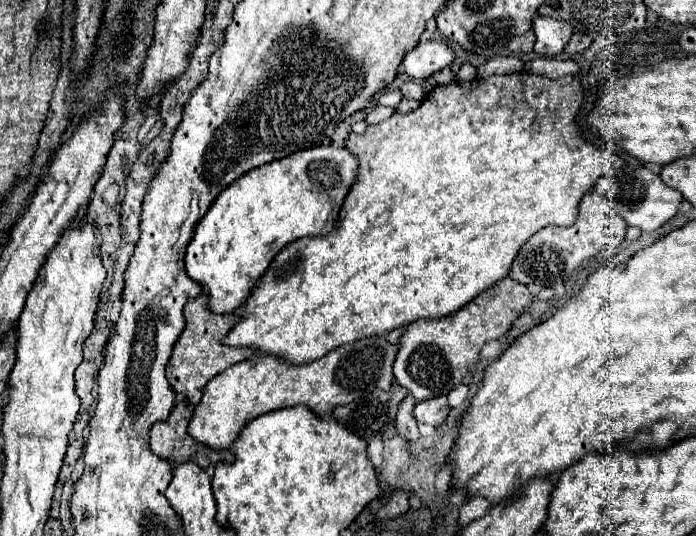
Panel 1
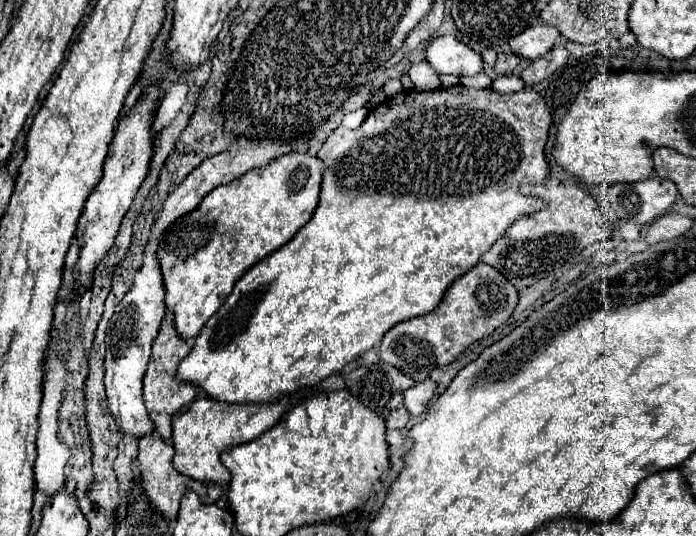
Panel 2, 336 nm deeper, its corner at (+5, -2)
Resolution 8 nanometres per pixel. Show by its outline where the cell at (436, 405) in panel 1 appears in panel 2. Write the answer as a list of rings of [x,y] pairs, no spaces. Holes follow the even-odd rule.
[[[424,380],[416,386],[412,386],[410,390],[406,390],[404,394],[404,406],[412,416],[420,416],[426,412],[432,396],[436,392],[436,382],[432,380]]]

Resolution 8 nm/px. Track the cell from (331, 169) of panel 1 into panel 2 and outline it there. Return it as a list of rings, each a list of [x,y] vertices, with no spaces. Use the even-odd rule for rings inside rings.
[[[290,152],[270,160],[262,168],[252,168],[230,184],[218,186],[204,196],[200,206],[172,224],[160,242],[158,258],[166,288],[166,306],[176,316],[176,330],[184,340],[196,338],[208,318],[224,304],[240,276],[256,262],[284,246],[314,214],[322,190],[324,162],[308,152]]]

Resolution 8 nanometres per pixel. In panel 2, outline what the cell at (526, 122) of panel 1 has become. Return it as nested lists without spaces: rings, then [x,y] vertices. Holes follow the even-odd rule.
[[[458,84],[452,88],[440,88],[434,92],[414,92],[414,90],[400,92],[394,98],[388,98],[384,104],[370,110],[370,114],[366,116],[360,128],[348,130],[344,126],[338,126],[326,138],[326,142],[318,152],[318,158],[324,160],[328,172],[322,180],[320,204],[312,220],[306,226],[302,226],[288,244],[284,244],[282,248],[278,248],[276,252],[260,260],[236,282],[224,306],[204,324],[204,330],[198,334],[190,354],[180,362],[176,376],[180,380],[196,382],[196,386],[204,388],[208,396],[214,396],[218,400],[240,402],[240,404],[268,402],[288,392],[298,392],[302,388],[316,386],[320,380],[342,370],[348,362],[368,352],[374,344],[382,340],[382,336],[394,324],[430,314],[442,302],[448,286],[452,286],[454,280],[458,280],[462,274],[472,270],[480,262],[482,254],[488,252],[492,244],[496,244],[496,240],[504,236],[504,232],[512,226],[512,222],[516,222],[520,216],[546,208],[544,200],[536,196],[520,194],[520,186],[544,184],[550,176],[550,166],[544,156],[550,124],[552,124],[552,112],[546,106],[544,96],[536,92],[532,86],[516,94],[500,94],[492,88],[476,90],[476,88],[464,88]]]

